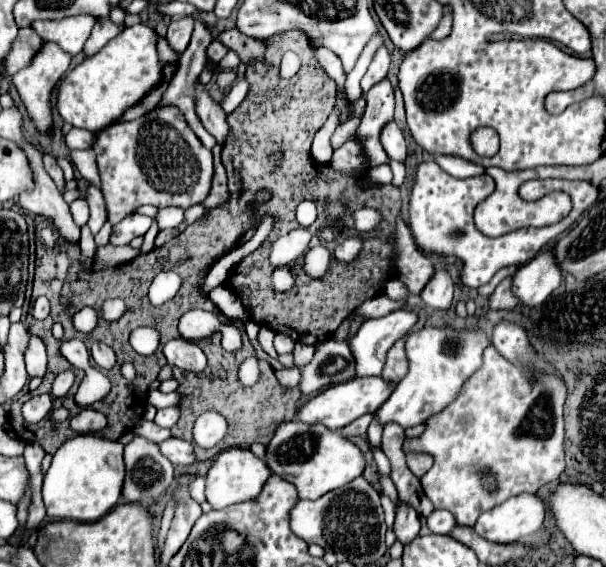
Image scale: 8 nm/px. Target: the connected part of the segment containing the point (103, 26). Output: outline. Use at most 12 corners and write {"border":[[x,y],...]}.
{"border":[[98,18],[84,46],[84,54],[96,54],[120,26],[110,18]]}

